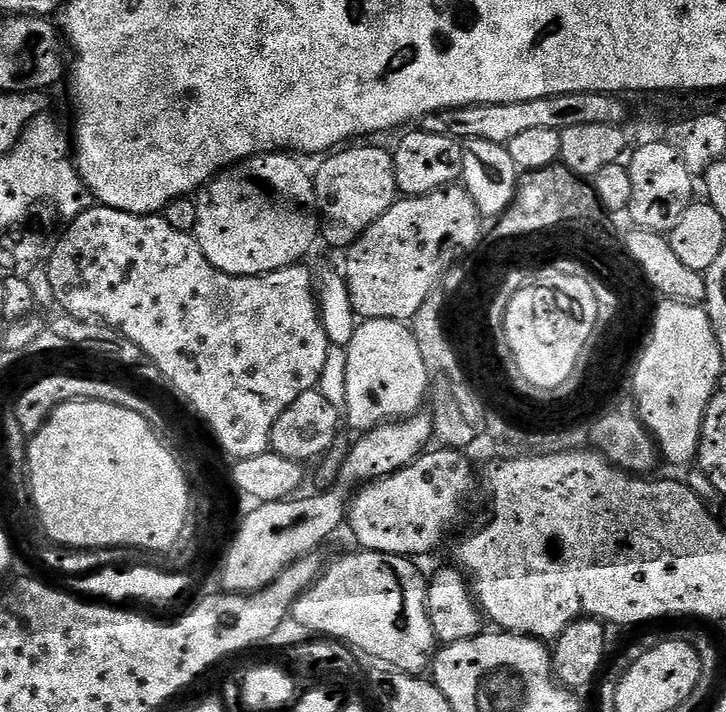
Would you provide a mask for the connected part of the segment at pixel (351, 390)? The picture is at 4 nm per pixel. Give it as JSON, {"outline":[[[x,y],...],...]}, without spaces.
{"outline":[[[402,320],[357,323],[346,358],[346,424],[363,434],[380,424],[415,415],[430,392],[429,361],[418,348],[411,327]]]}

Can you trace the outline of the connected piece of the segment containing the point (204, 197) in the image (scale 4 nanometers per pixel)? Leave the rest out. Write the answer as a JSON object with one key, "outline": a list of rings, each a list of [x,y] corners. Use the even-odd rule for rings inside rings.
{"outline":[[[282,152],[251,156],[225,168],[212,177],[195,197],[195,238],[202,254],[219,272],[231,276],[265,276],[283,268],[299,265],[300,260],[318,240],[316,186],[310,172],[299,164],[297,157]]]}

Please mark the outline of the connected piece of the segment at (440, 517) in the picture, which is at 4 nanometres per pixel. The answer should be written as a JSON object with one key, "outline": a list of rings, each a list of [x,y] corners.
{"outline":[[[443,446],[437,447],[437,452],[433,450],[425,451],[423,454],[416,457],[414,462],[410,462],[402,470],[398,470],[394,474],[385,476],[383,480],[370,480],[367,484],[363,485],[351,497],[348,506],[348,515],[346,517],[346,528],[347,531],[352,531],[352,536],[357,540],[359,547],[365,552],[381,552],[382,554],[394,554],[395,556],[407,556],[409,558],[417,558],[416,556],[424,556],[427,552],[432,552],[440,543],[444,540],[444,535],[451,530],[452,524],[456,524],[464,516],[464,511],[468,508],[468,499],[472,496],[472,491],[475,490],[476,484],[478,488],[478,476],[472,473],[472,464],[463,455],[465,454],[460,450],[453,450]]]}

